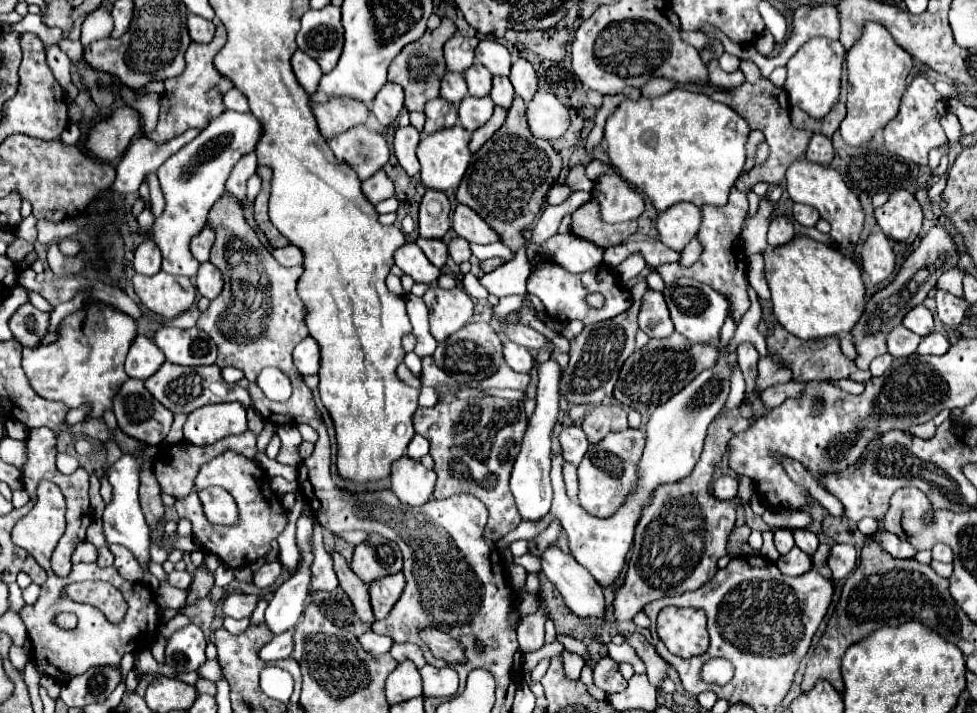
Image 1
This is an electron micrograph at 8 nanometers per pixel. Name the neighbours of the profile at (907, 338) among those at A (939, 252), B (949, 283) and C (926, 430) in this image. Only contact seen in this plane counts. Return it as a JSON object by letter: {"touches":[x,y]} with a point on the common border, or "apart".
{"A":{"touches":[887,335]},"B":"apart","C":"apart"}

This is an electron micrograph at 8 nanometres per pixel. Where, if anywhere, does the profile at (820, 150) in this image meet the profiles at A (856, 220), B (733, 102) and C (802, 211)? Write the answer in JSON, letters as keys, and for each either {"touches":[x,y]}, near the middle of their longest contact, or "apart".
{"A":{"touches":[815,162]},"B":{"touches":[808,144]},"C":"apart"}

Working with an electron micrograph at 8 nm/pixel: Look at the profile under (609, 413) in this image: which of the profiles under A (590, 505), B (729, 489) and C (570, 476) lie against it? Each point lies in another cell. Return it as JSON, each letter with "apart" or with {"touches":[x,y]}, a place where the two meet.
{"A":{"touches":[608,434]},"B":"apart","C":"apart"}

